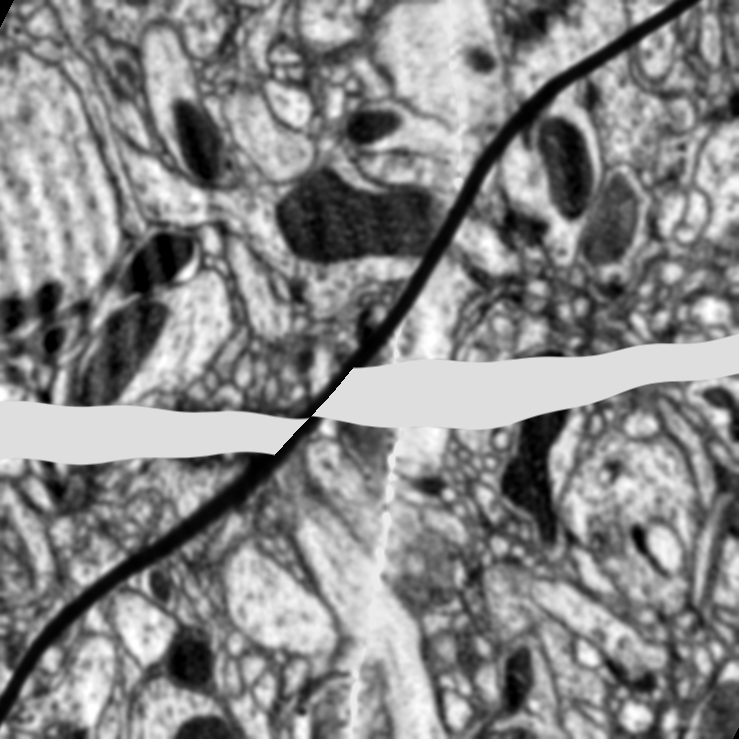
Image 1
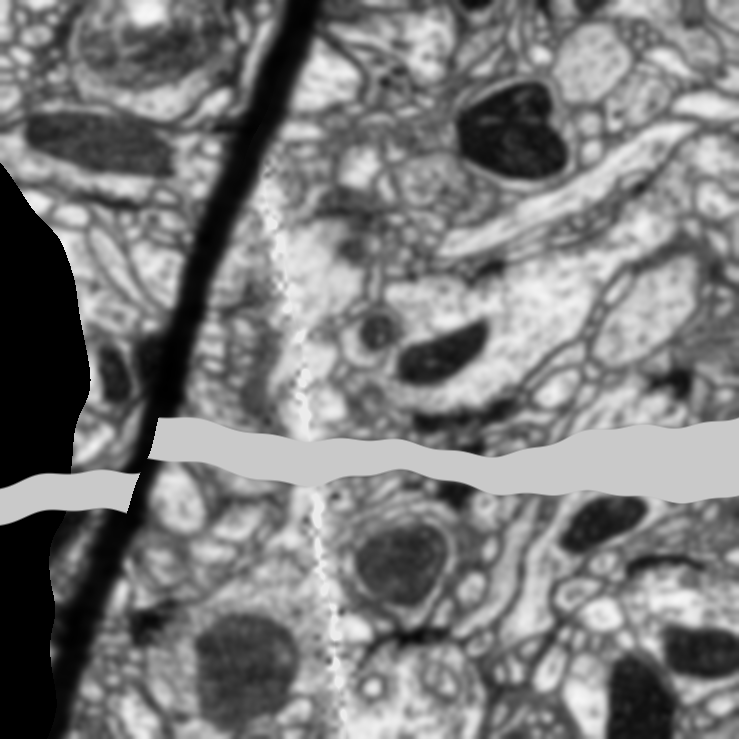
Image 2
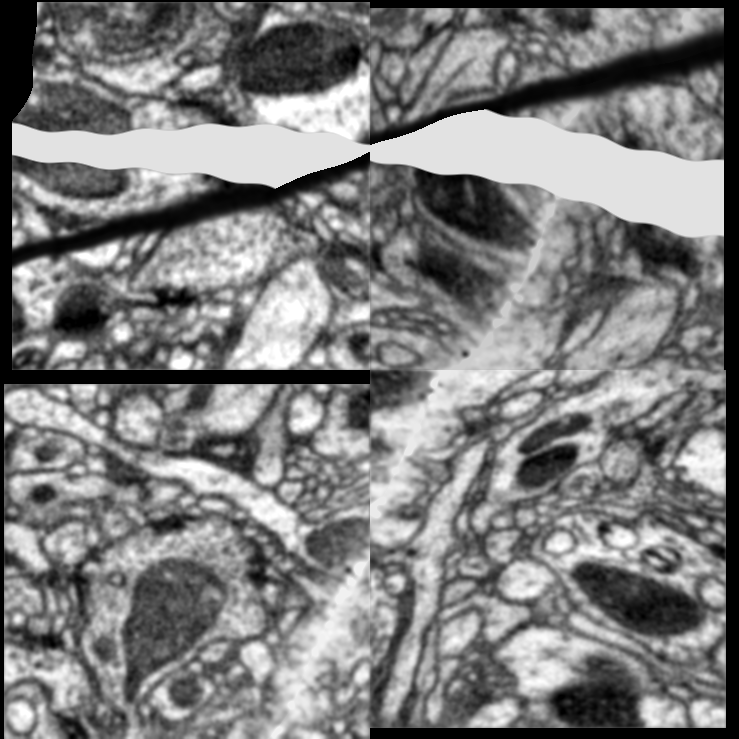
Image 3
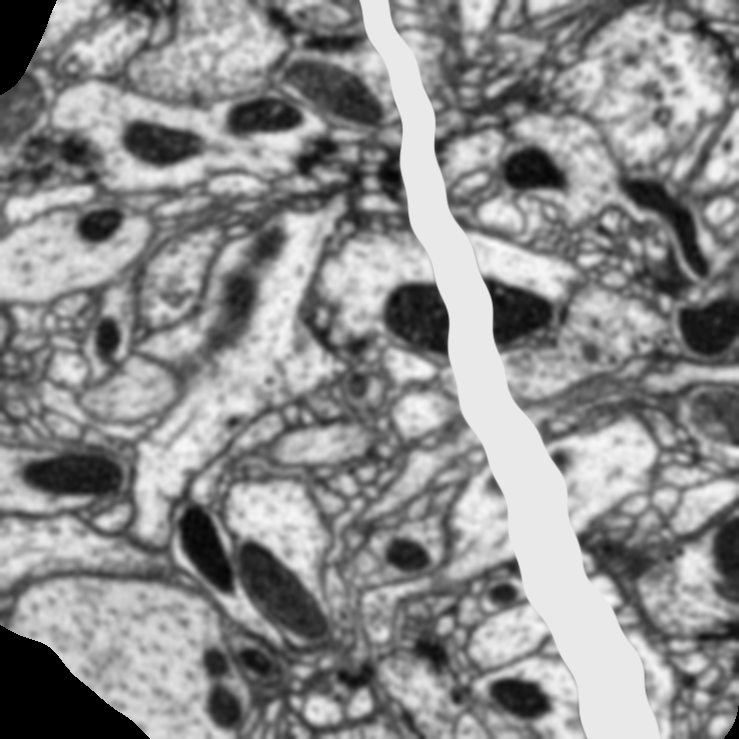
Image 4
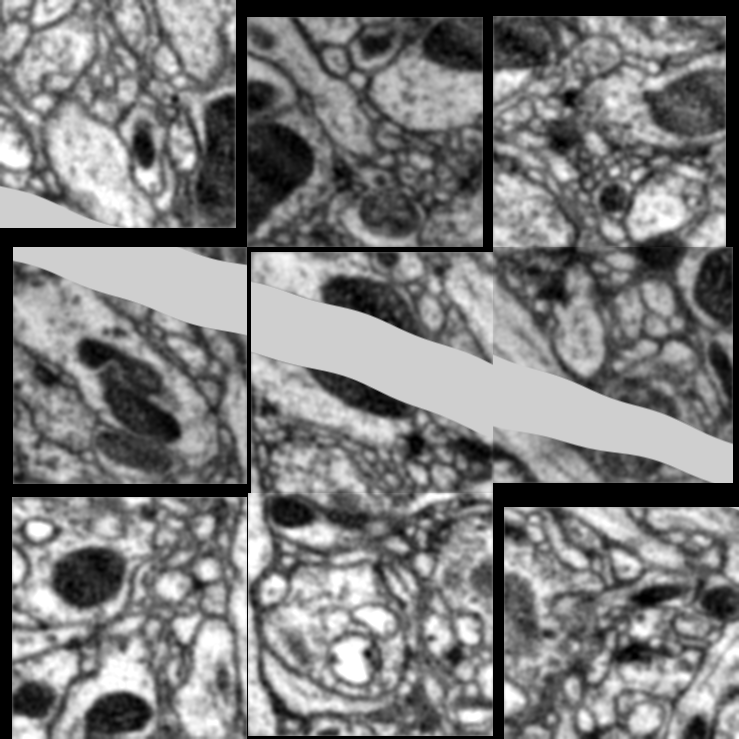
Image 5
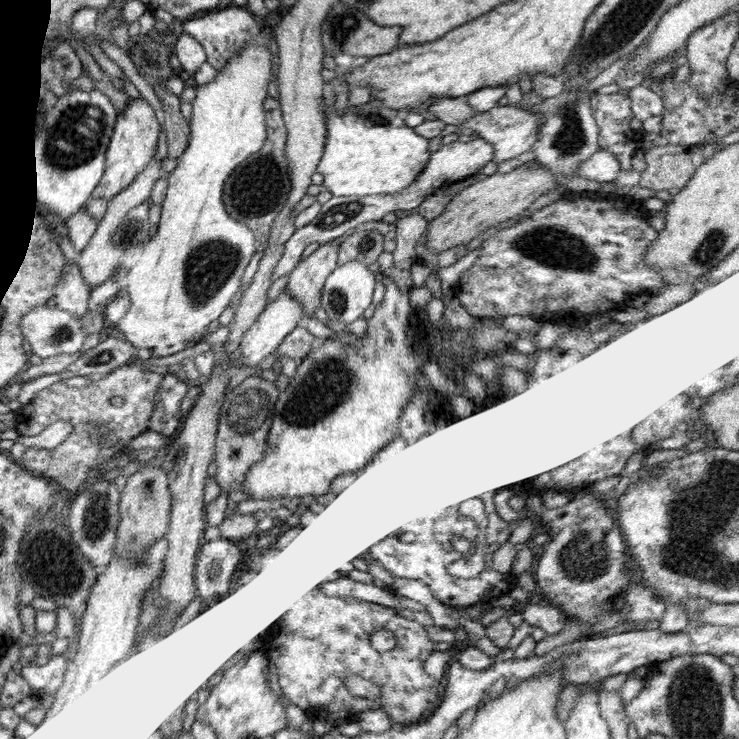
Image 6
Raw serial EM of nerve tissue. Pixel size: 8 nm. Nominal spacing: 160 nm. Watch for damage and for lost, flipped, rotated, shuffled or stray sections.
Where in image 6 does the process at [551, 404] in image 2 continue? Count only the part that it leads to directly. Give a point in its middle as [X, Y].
[666, 427]

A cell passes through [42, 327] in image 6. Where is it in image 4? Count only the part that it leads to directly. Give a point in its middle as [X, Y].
[697, 503]

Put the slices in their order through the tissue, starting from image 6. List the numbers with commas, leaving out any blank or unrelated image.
6, 4, 1, 5, 3, 2

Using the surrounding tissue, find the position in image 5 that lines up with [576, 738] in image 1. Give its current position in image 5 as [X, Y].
[571, 669]

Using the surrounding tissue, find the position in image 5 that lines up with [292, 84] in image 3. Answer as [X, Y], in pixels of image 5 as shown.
[505, 55]

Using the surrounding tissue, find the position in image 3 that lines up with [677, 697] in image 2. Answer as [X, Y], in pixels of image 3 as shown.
[657, 657]

